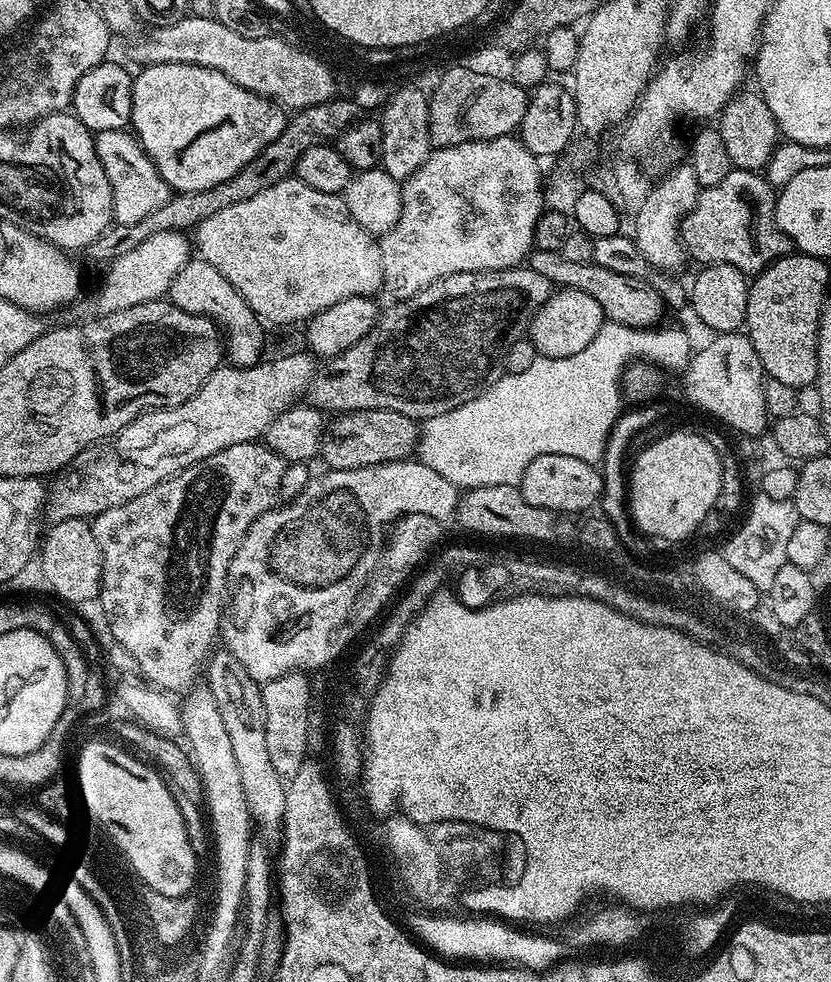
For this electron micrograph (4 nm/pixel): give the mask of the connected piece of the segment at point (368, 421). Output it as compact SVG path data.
M358 410L341 412L327 425L320 441L319 459L324 459L329 469L354 470L371 464L385 464L391 460L409 459L418 448L418 424L406 414L394 410Z

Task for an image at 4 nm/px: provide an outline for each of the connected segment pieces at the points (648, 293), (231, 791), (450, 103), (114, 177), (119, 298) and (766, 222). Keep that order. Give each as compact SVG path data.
M533 250L528 253L526 264L559 289L577 288L590 294L590 298L594 298L598 306L602 306L605 321L631 328L654 328L663 321L660 319L666 313L665 302L647 279L635 280L629 276L614 274L614 270L606 270L594 263L570 262L560 250Z
M196 686L183 697L180 704L180 723L183 735L188 735L190 756L199 771L203 784L203 799L206 801L206 812L210 817L210 828L214 833L214 876L224 876L232 888L240 884L240 872L248 872L248 855L250 839L248 831L253 831L254 821L248 812L246 794L242 790L242 774L238 774L238 762L234 759L234 749L230 746L230 737L226 734L226 725L222 723L222 713L218 710L218 702L207 686Z
M448 66L439 73L439 80L428 97L430 138L438 148L471 140L489 140L513 135L526 114L529 93L511 79L475 72L472 68Z
M119 128L95 133L96 153L110 178L112 191L112 219L116 224L137 224L154 214L170 199L168 184L158 174L152 159L131 131Z
M155 232L141 244L135 244L126 254L117 256L107 265L108 274L92 300L93 317L110 316L167 297L168 287L174 282L178 270L182 270L182 266L189 262L188 248L190 252L189 237L183 232Z
M733 168L718 186L703 189L694 206L680 221L680 243L684 245L685 253L697 260L697 265L729 264L746 274L762 271L776 260L780 260L790 252L790 241L786 234L776 225L776 197L771 184L763 175L747 172L744 168Z

